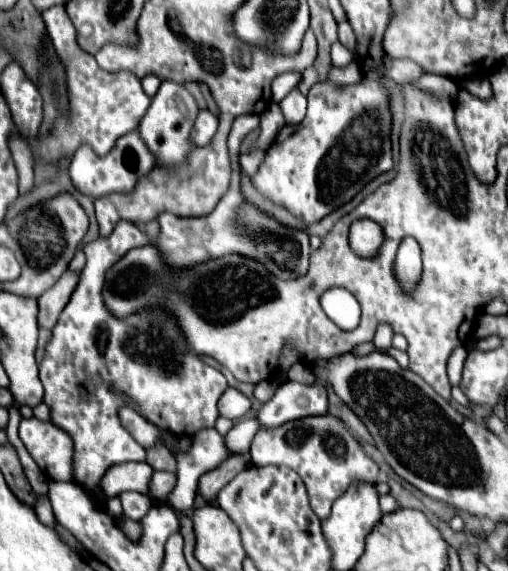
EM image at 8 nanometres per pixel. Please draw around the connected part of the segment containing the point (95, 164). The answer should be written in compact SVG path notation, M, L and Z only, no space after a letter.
M133 130L125 134L123 138L119 138L117 144L111 148L111 152L105 158L97 156L87 144L79 146L79 150L75 150L73 160L71 160L71 180L77 186L77 190L81 190L83 194L91 198L99 198L111 192L123 192L123 190L129 192L131 186L135 186L137 178L147 174L151 168L155 168L155 158L147 150L139 134Z

